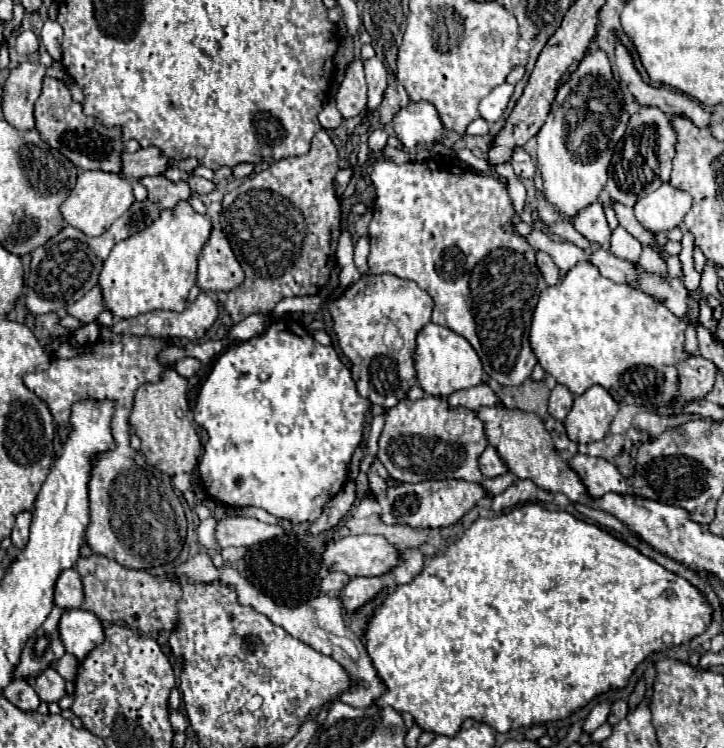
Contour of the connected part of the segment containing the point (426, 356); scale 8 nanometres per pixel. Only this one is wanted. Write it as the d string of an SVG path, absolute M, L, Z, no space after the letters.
M429 322L427 326L423 326L417 334L415 372L423 392L429 396L441 396L441 398L463 388L479 386L483 382L483 366L473 346L451 328L439 326L435 322Z

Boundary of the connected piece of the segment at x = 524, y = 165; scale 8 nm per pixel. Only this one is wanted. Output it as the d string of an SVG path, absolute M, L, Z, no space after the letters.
M525 150L515 152L515 156L511 158L511 164L513 164L513 170L515 170L515 174L519 178L531 178L531 180L535 180L535 176L537 176L537 164L535 164L535 160L533 160L533 156L529 152L525 152Z

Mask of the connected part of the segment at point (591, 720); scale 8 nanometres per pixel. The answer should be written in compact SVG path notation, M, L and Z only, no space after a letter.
M605 700L605 702L599 702L593 710L591 710L591 714L587 716L587 720L585 720L585 724L583 724L583 730L585 732L595 732L603 722L607 722L607 714L611 712L611 702L609 700Z

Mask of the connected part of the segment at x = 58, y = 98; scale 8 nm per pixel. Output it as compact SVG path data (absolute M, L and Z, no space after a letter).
M45 76L43 90L35 102L35 128L41 138L65 158L69 158L79 170L103 170L121 176L121 154L125 152L125 140L119 128L107 128L97 118L85 116L79 102L71 100L69 88L57 78Z

